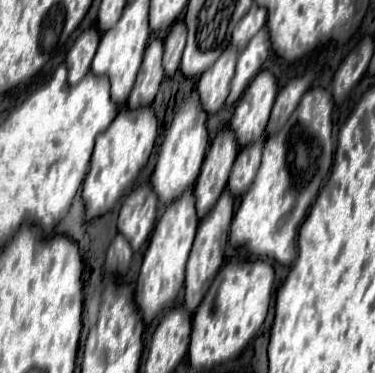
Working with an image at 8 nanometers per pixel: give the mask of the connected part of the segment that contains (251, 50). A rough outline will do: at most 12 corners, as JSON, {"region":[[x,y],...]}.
{"region":[[261,28],[237,52],[227,104],[235,104],[261,70],[271,42]]}

